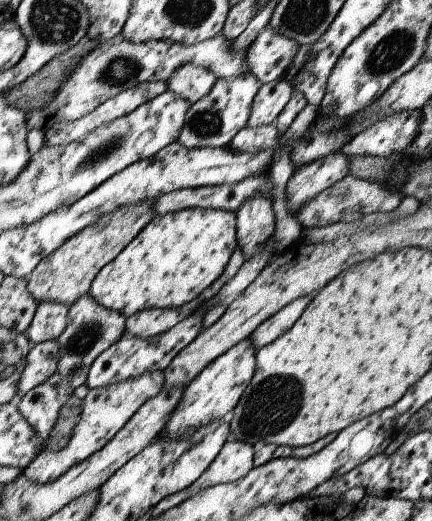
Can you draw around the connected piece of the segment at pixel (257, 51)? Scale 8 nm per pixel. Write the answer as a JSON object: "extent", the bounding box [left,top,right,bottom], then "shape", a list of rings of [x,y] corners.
{"extent":[246,27,299,85],"shape":[[[267,27],[246,50],[246,67],[263,85],[280,80],[297,54],[299,44]]]}

